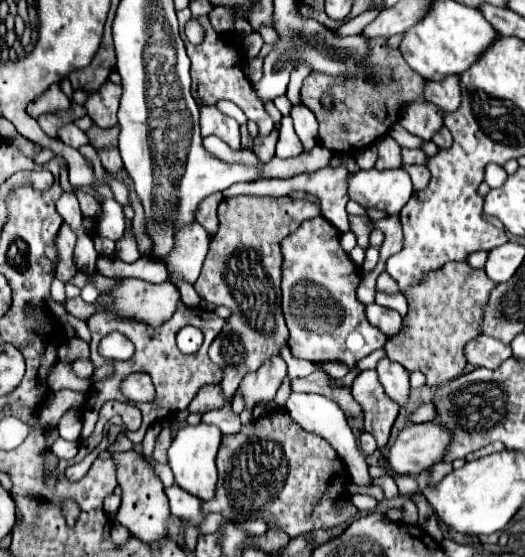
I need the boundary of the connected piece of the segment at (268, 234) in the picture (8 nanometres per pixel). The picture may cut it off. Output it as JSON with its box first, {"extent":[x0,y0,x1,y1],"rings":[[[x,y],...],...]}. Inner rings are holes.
{"extent":[195,195,321,397],"rings":[[[239,195],[219,203],[219,231],[211,237],[203,271],[195,283],[197,293],[215,303],[227,305],[233,313],[227,329],[209,347],[209,359],[223,369],[223,393],[233,397],[245,373],[255,371],[265,359],[279,353],[289,331],[281,313],[281,249],[279,243],[305,219],[321,215],[317,203],[297,197]]]}

